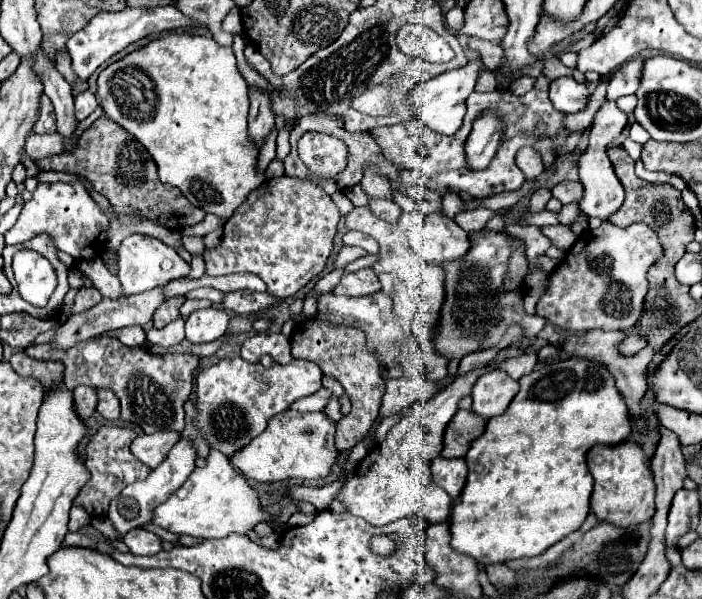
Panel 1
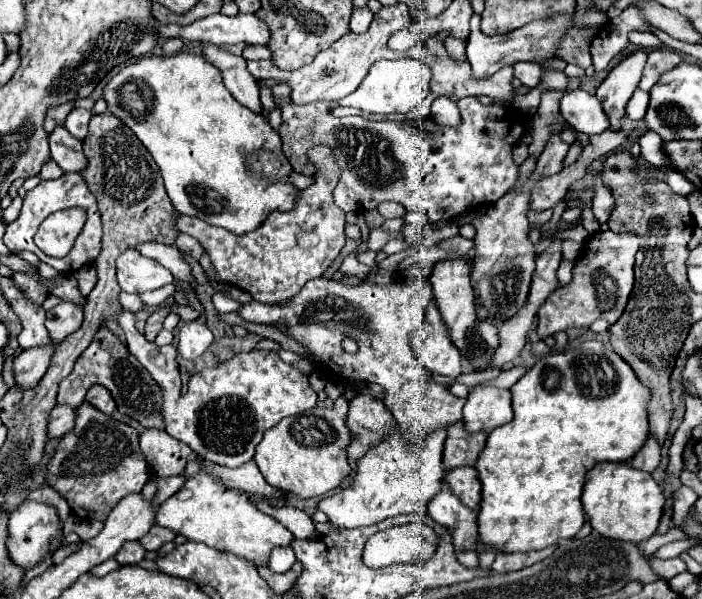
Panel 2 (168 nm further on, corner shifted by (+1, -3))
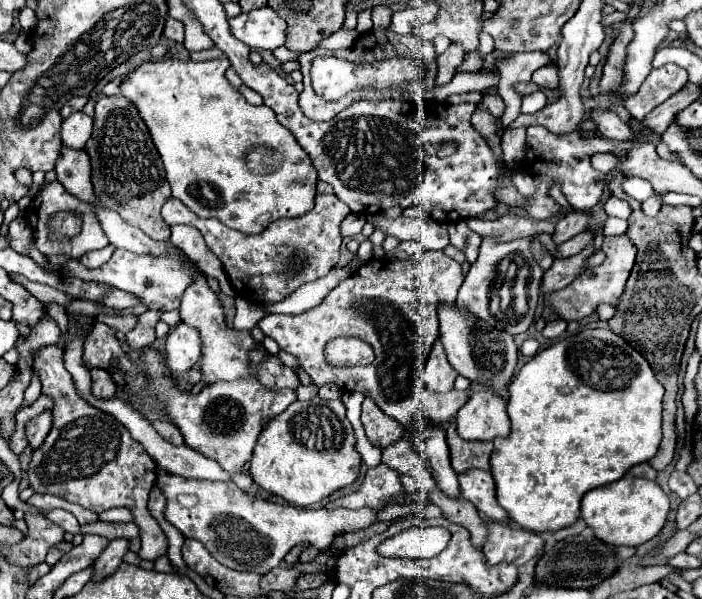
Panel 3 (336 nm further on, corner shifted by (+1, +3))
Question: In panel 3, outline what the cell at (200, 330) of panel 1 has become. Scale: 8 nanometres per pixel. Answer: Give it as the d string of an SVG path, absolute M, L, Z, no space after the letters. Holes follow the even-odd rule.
M179 324L171 330L165 342L165 364L171 372L185 374L201 358L201 338L187 324Z

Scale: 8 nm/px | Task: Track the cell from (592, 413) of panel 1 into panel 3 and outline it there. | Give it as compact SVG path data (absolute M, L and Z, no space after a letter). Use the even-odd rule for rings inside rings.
M583 330L575 336L567 336L559 340L557 344L537 352L535 358L531 358L515 376L513 384L509 386L509 400L507 400L507 414L511 418L511 434L509 438L495 440L495 450L491 456L491 474L497 484L497 500L499 504L509 512L511 520L517 522L521 528L531 530L531 532L553 532L565 526L571 526L579 518L579 504L585 492L605 486L611 482L617 482L627 474L627 470L635 464L649 462L661 444L661 400L663 400L665 388L661 382L655 378L655 372L651 370L649 362L631 346L627 344L621 336L617 336L611 330Z

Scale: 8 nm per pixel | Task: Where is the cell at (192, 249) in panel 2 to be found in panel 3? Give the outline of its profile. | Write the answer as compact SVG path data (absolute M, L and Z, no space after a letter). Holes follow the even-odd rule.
M171 226L171 238L169 242L173 242L175 248L181 248L197 266L205 276L211 276L219 282L221 292L227 296L235 296L235 290L229 282L229 278L225 276L223 266L219 264L217 256L207 248L201 232L193 226Z

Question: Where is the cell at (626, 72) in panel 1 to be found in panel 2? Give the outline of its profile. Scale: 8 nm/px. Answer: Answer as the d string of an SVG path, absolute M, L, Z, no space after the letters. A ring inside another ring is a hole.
M653 50L653 52L649 52L649 58L647 58L647 64L645 64L639 88L649 90L665 70L677 66L681 60L683 58L677 52L669 52L669 50Z

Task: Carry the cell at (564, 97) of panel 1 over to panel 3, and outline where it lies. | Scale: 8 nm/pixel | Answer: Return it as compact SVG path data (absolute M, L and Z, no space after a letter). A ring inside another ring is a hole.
M593 110L591 112L593 122L597 124L597 130L609 138L609 140L619 140L619 142L637 142L639 132L633 130L629 124L625 124L613 110Z

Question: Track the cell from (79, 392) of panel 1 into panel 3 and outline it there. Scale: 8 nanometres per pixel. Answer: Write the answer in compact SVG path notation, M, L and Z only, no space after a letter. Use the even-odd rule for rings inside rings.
M49 410L39 414L39 416L35 416L35 418L31 418L25 424L25 436L27 436L27 442L29 442L29 446L33 450L41 446L41 442L49 434L49 428L51 428L51 412Z

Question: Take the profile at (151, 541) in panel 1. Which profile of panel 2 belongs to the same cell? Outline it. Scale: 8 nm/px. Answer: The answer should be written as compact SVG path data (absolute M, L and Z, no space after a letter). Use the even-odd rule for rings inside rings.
M135 540L135 542L125 542L125 546L117 552L115 560L121 566L125 566L125 564L137 564L137 562L141 562L145 558L145 554L147 554L147 550L141 546L139 540Z

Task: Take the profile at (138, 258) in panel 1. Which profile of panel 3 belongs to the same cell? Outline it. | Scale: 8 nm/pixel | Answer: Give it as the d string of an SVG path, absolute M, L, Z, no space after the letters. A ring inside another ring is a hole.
M115 250L113 256L95 270L85 268L81 264L81 260L71 260L71 264L65 264L65 268L63 268L65 276L75 276L75 278L81 278L87 282L105 282L109 286L115 286L115 288L121 288L121 290L133 294L149 310L161 310L161 312L179 308L183 292L195 280L195 270L199 270L197 264L189 256L185 256L183 252L177 252L177 250L165 252L161 256Z

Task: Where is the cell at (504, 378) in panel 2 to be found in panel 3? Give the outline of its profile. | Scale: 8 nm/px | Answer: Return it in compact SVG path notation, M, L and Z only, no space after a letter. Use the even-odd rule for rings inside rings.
M425 250L407 260L369 260L353 276L343 280L327 298L299 316L291 314L269 314L259 322L263 334L277 340L281 350L297 356L299 366L309 374L315 386L335 384L341 390L361 392L391 418L405 426L405 436L401 442L383 448L383 462L400 474L411 476L419 488L425 488L433 496L433 504L445 506L447 496L441 494L437 484L431 480L429 472L421 466L418 452L411 445L413 416L423 412L433 422L447 424L455 418L457 410L467 402L467 392L449 392L437 396L427 392L421 372L427 356L439 338L437 310L441 304L455 304L457 292L463 284L461 264L443 252ZM351 336L359 338L375 350L375 360L369 366L357 368L333 368L325 364L323 346L325 342Z

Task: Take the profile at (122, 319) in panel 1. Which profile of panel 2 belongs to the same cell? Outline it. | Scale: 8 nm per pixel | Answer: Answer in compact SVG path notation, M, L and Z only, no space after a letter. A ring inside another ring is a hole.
M51 340L51 344L23 350L15 358L15 382L23 388L37 386L37 382L47 372L49 364L51 364L51 358L53 358L59 344L61 344L59 340Z

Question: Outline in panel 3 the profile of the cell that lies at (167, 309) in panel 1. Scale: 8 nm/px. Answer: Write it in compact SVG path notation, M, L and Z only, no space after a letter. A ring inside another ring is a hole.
M147 310L139 316L137 326L125 334L125 344L133 350L143 350L155 342L155 324L159 322L159 310Z

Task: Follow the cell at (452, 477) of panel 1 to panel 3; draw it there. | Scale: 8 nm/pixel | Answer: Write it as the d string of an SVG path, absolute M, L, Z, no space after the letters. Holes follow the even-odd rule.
M469 470L459 476L461 496L469 500L483 516L491 518L493 522L507 522L509 514L497 504L495 496L495 480L491 472Z

